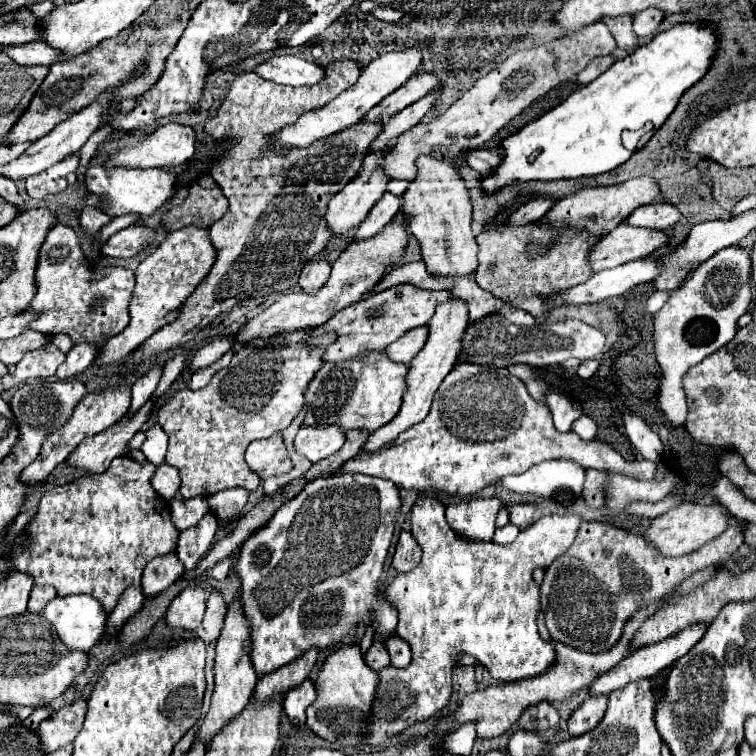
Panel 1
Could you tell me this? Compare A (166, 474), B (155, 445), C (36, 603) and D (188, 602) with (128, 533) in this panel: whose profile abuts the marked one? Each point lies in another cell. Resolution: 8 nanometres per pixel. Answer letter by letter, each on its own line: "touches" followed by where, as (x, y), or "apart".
A: touches (155, 489)
B: touches (151, 462)
C: touches (50, 585)
D: apart

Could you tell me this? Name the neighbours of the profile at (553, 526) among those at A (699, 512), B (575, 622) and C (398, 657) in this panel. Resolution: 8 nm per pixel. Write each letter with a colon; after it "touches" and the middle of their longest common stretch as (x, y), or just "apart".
A: apart
B: touches (569, 547)
C: touches (410, 649)

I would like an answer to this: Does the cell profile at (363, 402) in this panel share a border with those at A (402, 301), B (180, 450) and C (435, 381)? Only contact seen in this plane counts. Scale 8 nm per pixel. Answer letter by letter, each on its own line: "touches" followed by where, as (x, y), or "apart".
A: touches (355, 357)
B: touches (310, 383)
C: touches (400, 406)

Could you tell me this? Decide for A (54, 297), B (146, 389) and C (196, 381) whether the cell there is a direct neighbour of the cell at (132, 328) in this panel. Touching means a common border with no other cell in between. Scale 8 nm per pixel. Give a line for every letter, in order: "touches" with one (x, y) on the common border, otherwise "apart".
A: touches (127, 309)
B: apart
C: apart

